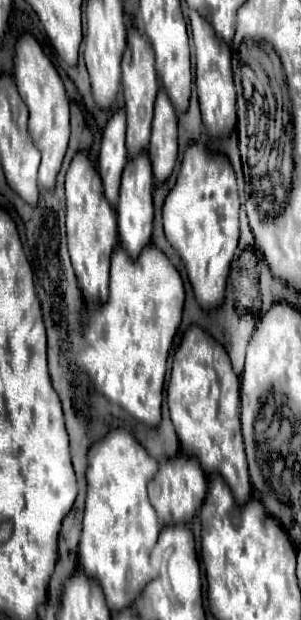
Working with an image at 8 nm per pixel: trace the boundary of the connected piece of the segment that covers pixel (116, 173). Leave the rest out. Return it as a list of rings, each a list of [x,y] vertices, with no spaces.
[[[117,111],[117,113],[113,113],[113,117],[109,119],[109,123],[103,131],[101,153],[99,153],[99,163],[97,163],[105,197],[113,205],[113,209],[117,205],[119,181],[121,181],[121,173],[123,173],[125,163],[127,163],[125,111]]]

